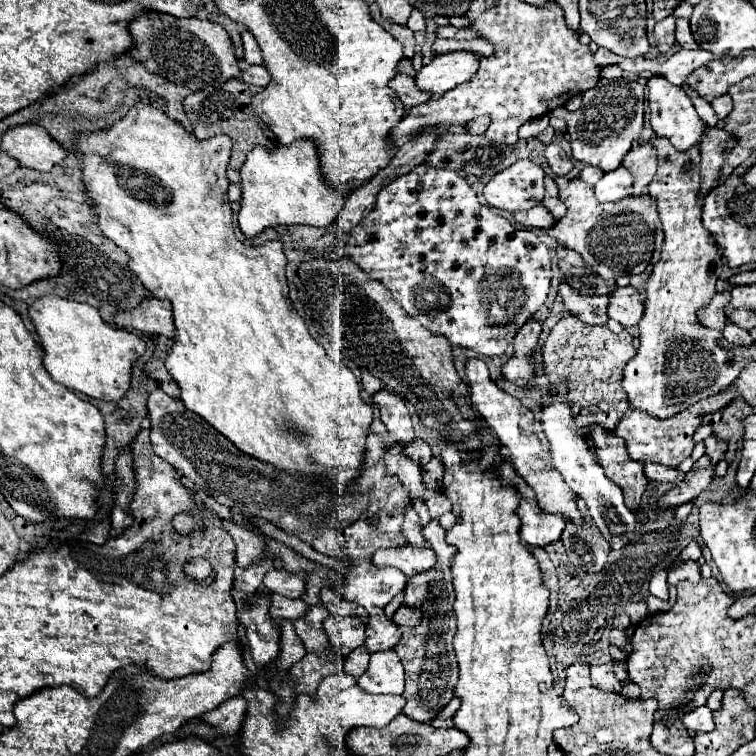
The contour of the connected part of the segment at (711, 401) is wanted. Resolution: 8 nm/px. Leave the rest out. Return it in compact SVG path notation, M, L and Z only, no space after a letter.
M722 391L714 397L706 397L694 405L690 405L688 409L668 417L668 419L658 419L652 417L648 413L644 413L642 409L630 409L616 425L616 435L626 439L628 445L628 453L634 461L644 461L644 463L662 463L666 467L676 469L678 463L686 457L690 457L694 441L692 441L692 433L698 429L700 425L700 415L702 413L710 413L710 411L718 411L724 405L728 405L734 399L732 391Z

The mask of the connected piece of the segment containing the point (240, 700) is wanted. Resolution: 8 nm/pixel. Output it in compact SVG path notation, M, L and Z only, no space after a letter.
M236 695L224 701L222 705L218 705L216 709L208 711L202 719L218 727L222 735L236 735L246 717L246 705L248 705L246 699L242 695Z

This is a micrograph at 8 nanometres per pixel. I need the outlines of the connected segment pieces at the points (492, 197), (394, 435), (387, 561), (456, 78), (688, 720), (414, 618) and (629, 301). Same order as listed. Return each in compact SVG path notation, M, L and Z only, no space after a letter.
M524 159L496 173L484 187L488 205L504 211L520 211L538 205L544 199L544 171L540 165Z
M378 391L374 395L374 403L380 407L380 415L382 415L382 423L388 429L388 439L400 447L398 443L410 443L416 439L414 435L414 427L410 421L410 413L402 401L402 397L388 393L388 391Z
M412 545L378 549L372 555L372 563L376 567L396 567L408 577L414 575L414 573L422 573L426 569L432 569L434 561L436 561L436 557L434 557L432 549L412 547Z
M454 51L434 57L416 75L416 85L432 97L440 97L446 91L468 81L478 71L478 57L470 51Z
M696 707L694 711L686 713L682 717L684 727L688 729L688 733L696 733L696 731L712 731L714 729L714 721L712 721L712 711L708 707Z
M402 605L402 607L398 607L398 609L394 611L394 617L392 617L392 619L394 619L398 625L408 625L408 627L412 627L412 625L418 625L418 621L420 621L420 611Z
M616 287L608 295L608 317L618 321L624 327L632 327L642 319L642 305L644 301L634 287Z

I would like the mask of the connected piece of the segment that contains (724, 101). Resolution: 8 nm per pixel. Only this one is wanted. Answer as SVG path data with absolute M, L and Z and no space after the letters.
M726 93L726 95L720 95L718 99L712 99L712 109L716 111L718 119L724 119L724 117L730 113L730 109L732 109L732 99L730 99L730 95Z

